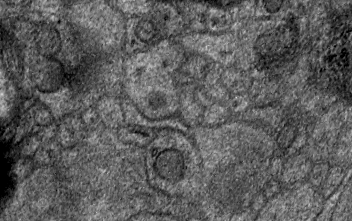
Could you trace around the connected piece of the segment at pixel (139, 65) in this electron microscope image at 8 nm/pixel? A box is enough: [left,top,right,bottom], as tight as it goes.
[124,37,186,120]

